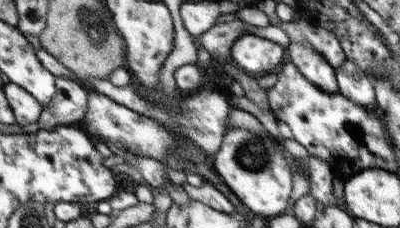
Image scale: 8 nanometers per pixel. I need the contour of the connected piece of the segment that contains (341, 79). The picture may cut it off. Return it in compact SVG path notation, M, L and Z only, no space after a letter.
M345 60L334 70L341 95L361 106L373 106L376 109L375 90L363 68L353 61Z

